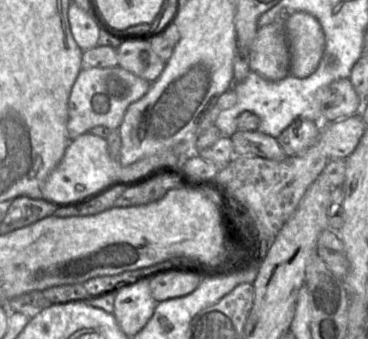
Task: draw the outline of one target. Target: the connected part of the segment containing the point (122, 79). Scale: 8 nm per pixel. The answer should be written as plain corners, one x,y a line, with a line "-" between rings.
120,67
82,68
68,101
67,129
70,140
90,132
96,126
118,129
130,104
140,100
152,83

